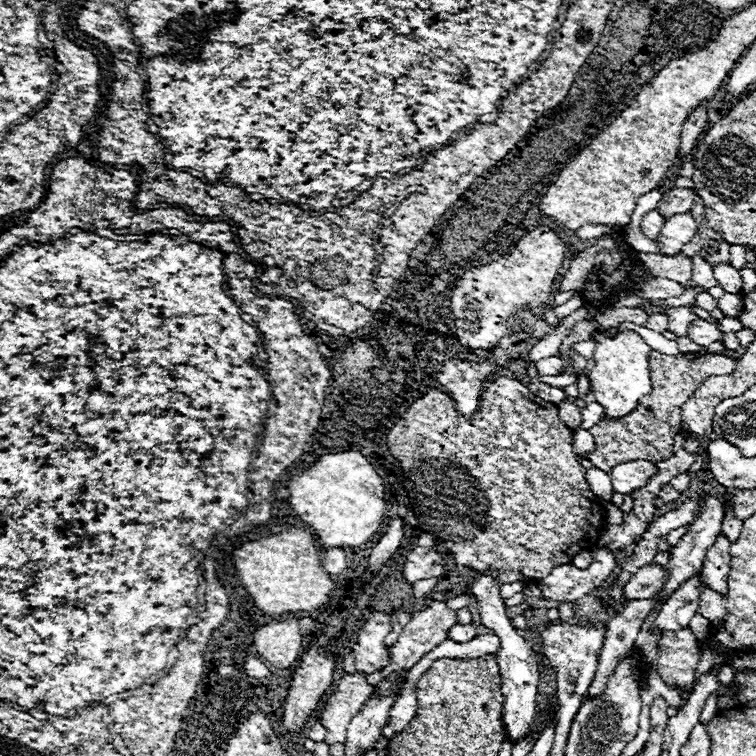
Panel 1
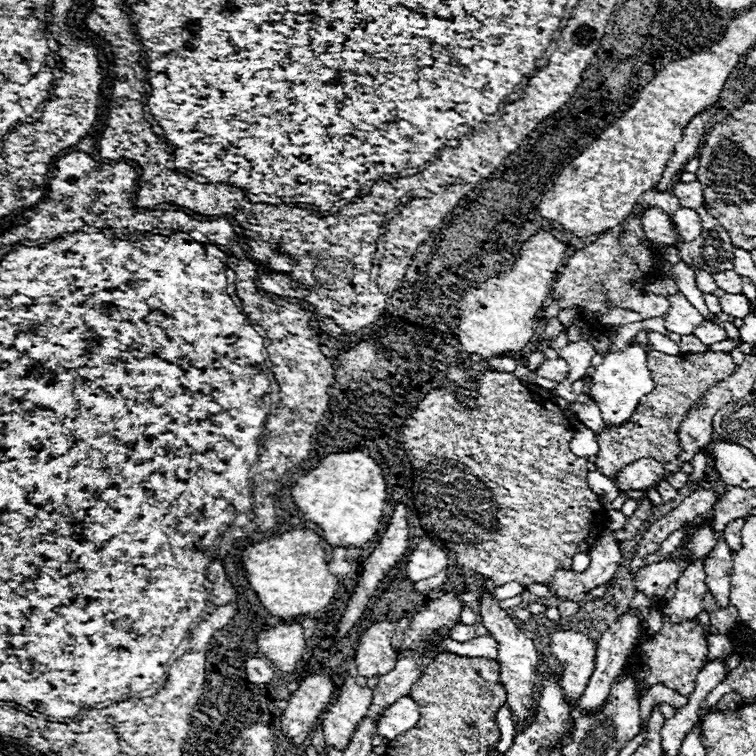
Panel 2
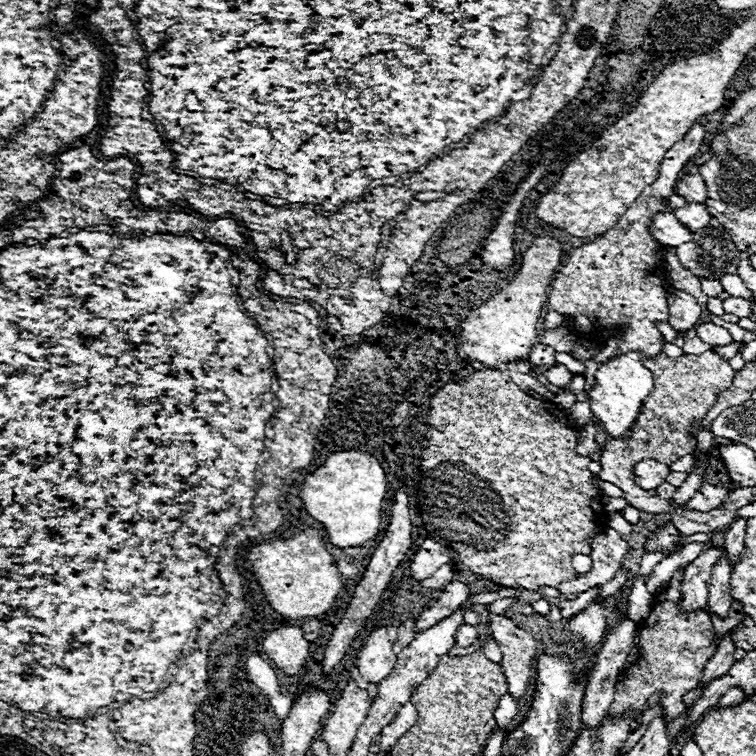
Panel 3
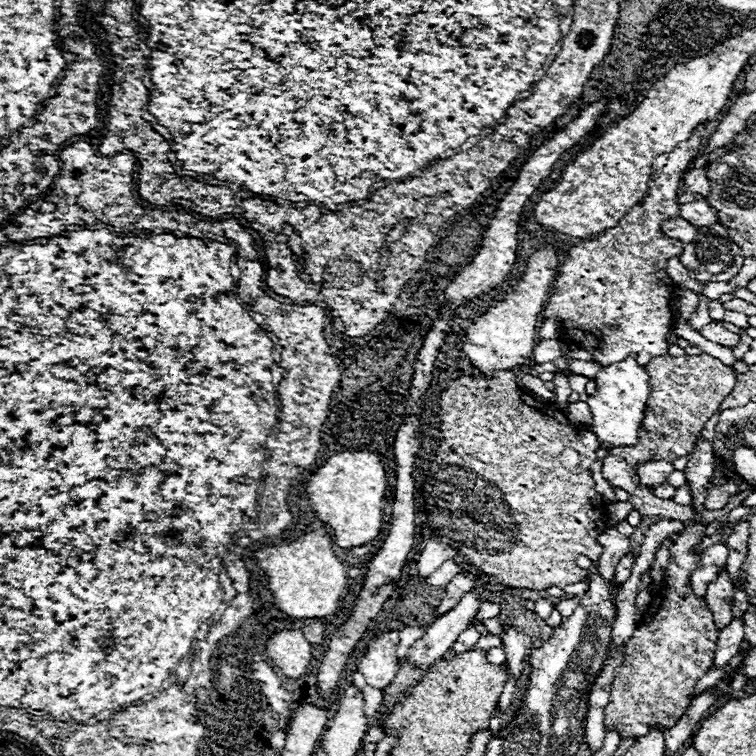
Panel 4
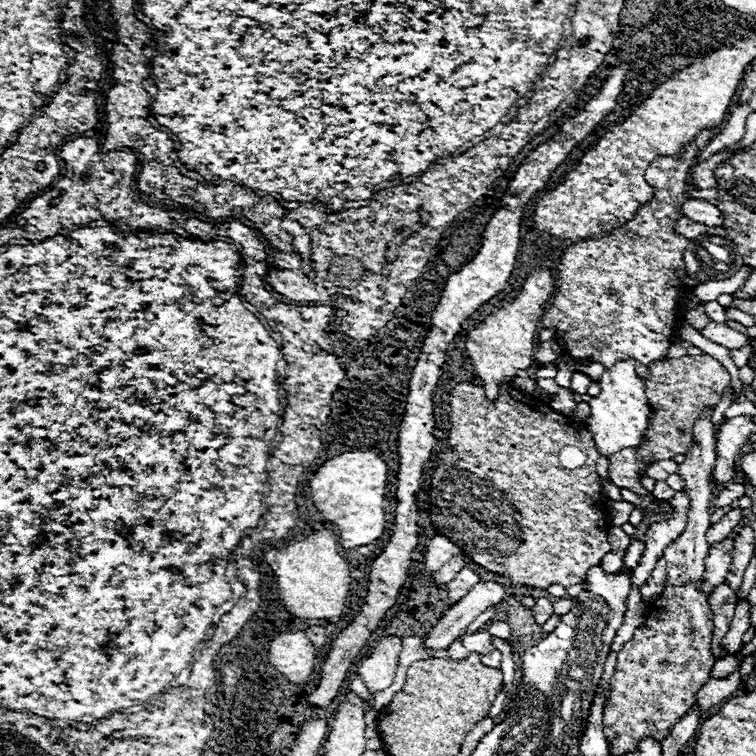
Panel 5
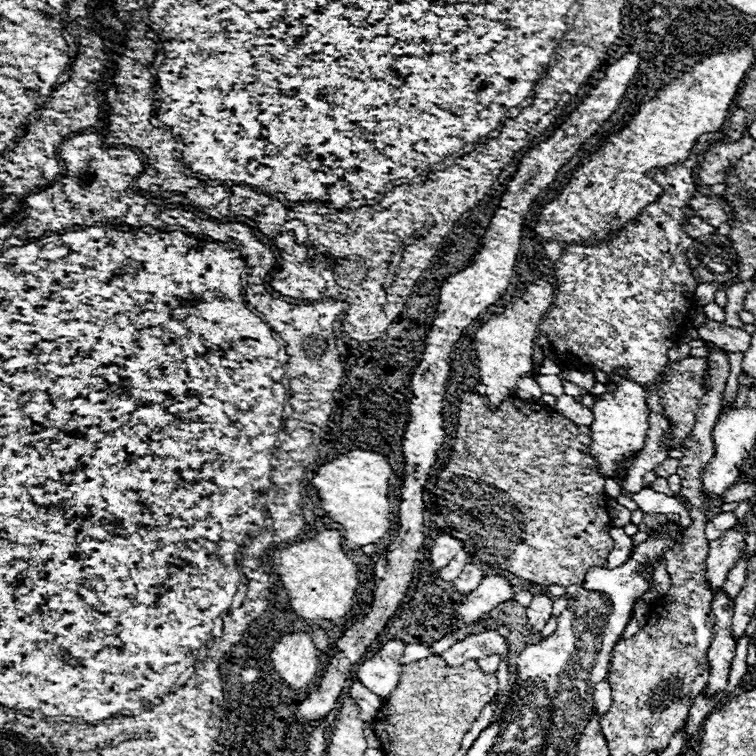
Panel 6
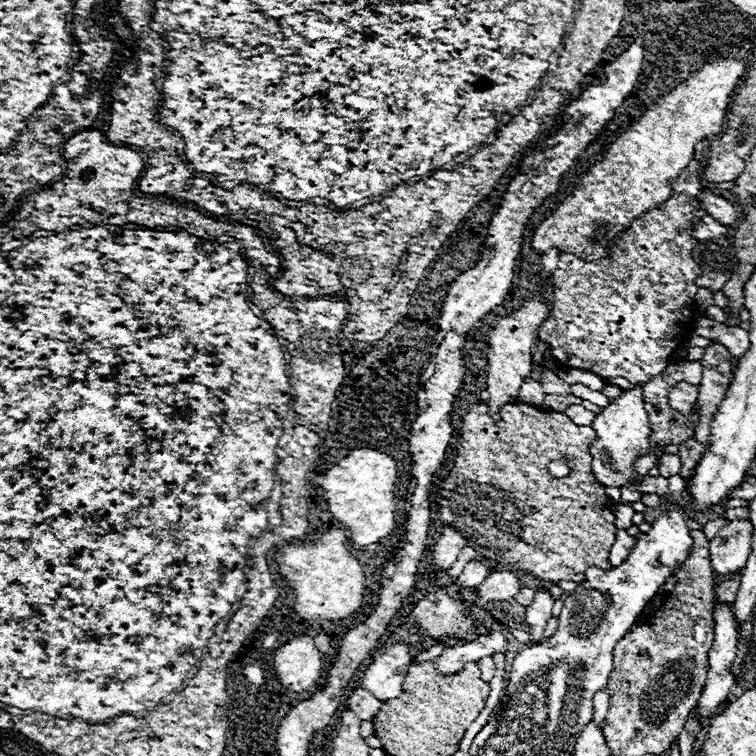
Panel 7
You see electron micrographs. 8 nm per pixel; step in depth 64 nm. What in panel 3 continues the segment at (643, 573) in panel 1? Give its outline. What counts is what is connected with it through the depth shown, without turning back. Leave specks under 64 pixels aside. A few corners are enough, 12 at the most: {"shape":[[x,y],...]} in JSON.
{"shape":[[686,544],[654,566],[646,578],[650,594],[662,592],[676,570],[688,566],[706,544]]}

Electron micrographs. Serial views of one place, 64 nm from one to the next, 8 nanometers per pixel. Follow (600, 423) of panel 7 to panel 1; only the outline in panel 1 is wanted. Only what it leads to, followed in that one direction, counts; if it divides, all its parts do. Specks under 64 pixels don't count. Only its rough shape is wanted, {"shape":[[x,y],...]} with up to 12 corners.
{"shape":[[632,330],[596,338],[590,392],[620,418],[652,390],[650,346]]}

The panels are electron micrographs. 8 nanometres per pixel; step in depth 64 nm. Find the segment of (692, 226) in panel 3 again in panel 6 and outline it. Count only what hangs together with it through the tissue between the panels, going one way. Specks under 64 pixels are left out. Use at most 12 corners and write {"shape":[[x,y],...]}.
{"shape":[[694,196],[688,208],[714,228],[728,222],[724,204],[716,198]]}

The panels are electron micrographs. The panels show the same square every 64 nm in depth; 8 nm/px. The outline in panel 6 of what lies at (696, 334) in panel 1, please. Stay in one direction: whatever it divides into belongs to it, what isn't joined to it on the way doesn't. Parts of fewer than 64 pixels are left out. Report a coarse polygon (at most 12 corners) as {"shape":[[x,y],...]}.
{"shape":[[722,322],[696,328],[726,352],[746,352],[752,336]]}

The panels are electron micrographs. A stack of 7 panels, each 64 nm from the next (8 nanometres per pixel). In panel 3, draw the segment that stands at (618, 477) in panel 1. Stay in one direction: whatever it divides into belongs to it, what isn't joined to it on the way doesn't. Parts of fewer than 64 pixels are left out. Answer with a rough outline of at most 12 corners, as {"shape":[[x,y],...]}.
{"shape":[[642,460],[632,468],[636,486],[654,490],[670,474],[658,460]]}

